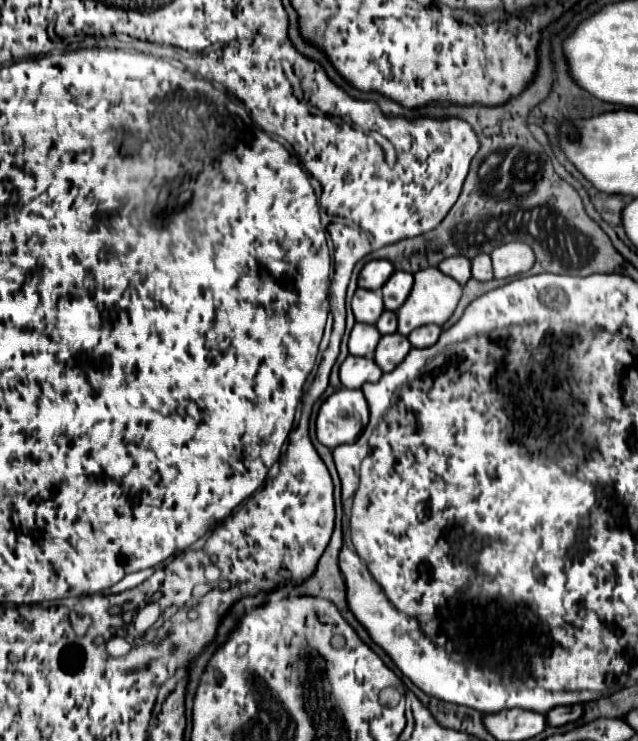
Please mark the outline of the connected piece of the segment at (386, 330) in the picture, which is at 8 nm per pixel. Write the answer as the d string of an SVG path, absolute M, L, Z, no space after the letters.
M383 311L383 315L379 317L379 321L375 323L375 327L379 329L381 335L389 335L397 331L397 315L393 311Z

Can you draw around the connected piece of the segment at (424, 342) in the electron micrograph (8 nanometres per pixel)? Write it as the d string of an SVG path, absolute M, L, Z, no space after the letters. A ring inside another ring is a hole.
M423 325L423 327L417 327L417 329L409 335L409 341L411 341L413 347L419 347L419 349L431 347L431 345L439 339L441 331L443 331L443 329L441 329L439 325Z

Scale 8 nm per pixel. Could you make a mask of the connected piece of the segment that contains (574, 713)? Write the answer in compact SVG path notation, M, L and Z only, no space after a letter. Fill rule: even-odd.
M569 705L569 707L555 707L547 711L545 719L547 719L547 725L565 725L565 723L579 719L581 715L583 715L581 705Z

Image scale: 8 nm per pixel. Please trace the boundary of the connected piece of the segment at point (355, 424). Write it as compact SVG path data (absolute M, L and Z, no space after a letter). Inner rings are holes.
M339 389L319 409L317 439L335 449L343 443L355 443L369 421L369 407L361 389Z

